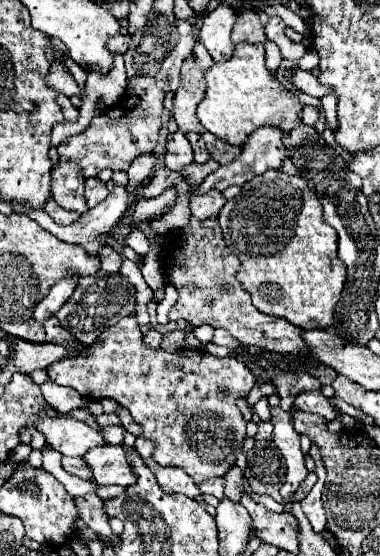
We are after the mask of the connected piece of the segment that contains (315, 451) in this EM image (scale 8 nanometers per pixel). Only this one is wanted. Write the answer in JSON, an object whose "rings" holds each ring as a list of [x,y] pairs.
{"rings":[[[311,444],[309,455],[315,462],[315,472],[318,476],[318,481],[315,487],[309,491],[309,495],[301,501],[301,509],[307,515],[311,527],[315,533],[321,533],[325,529],[327,517],[325,517],[325,509],[323,509],[322,492],[324,489],[325,478],[327,471],[324,467],[319,449],[315,444]]]}

